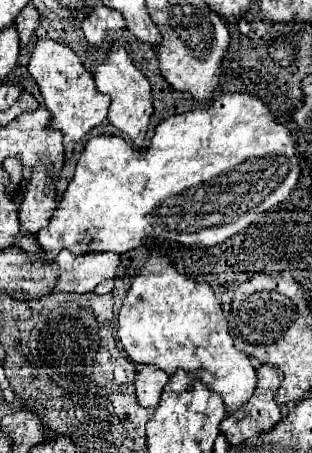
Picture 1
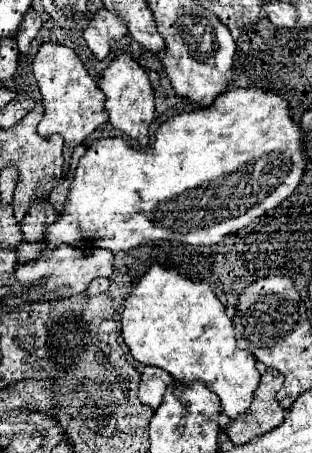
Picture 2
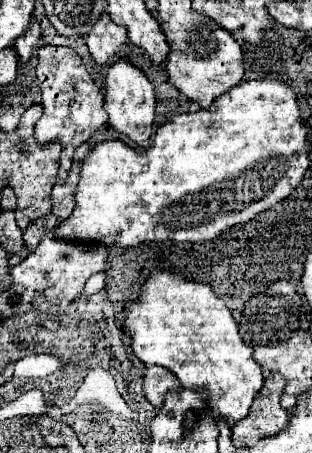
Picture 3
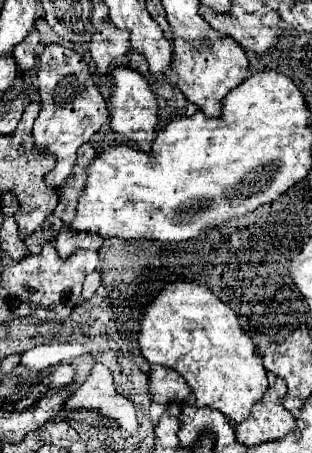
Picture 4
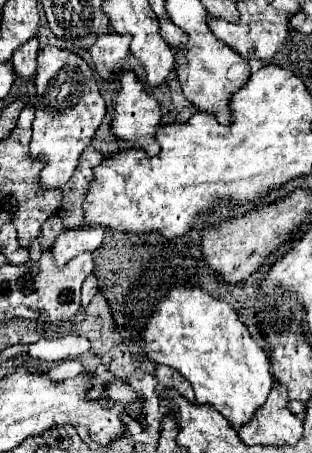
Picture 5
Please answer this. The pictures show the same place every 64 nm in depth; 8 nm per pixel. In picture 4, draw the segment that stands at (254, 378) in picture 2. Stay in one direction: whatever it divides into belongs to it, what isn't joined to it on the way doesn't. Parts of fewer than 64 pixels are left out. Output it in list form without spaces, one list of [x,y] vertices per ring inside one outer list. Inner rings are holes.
[[[196,282],[166,284],[144,314],[138,344],[142,356],[150,364],[168,366],[176,370],[180,376],[184,376],[184,380],[188,382],[188,386],[196,396],[194,402],[196,406],[210,406],[220,410],[230,420],[232,426],[238,426],[242,420],[246,420],[254,404],[258,404],[264,398],[264,392],[268,390],[268,372],[264,368],[264,362],[260,360],[260,354],[256,352],[252,338],[242,330],[236,312],[202,284]]]

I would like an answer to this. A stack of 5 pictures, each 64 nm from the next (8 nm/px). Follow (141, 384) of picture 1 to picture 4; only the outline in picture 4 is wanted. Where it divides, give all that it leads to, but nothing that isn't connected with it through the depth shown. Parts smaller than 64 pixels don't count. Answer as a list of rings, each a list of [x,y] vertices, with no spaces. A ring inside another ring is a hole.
[[[152,366],[150,394],[152,394],[152,400],[162,404],[166,404],[166,400],[188,402],[192,398],[192,390],[188,388],[188,384],[184,384],[184,378],[178,372],[172,372],[170,368],[164,368],[164,366]]]

